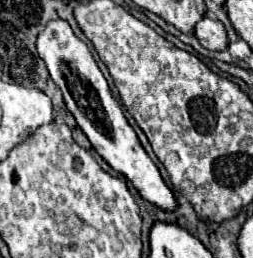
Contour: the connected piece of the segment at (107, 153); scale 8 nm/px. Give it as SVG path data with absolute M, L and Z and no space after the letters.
M51 20L45 30L37 36L37 50L41 60L47 64L51 80L59 86L67 108L75 116L79 128L87 134L91 146L97 150L97 154L119 174L123 174L133 188L151 204L165 212L177 210L177 200L171 192L171 188L161 178L159 168L155 162L147 156L145 148L141 146L135 130L129 126L121 104L111 96L109 84L99 70L97 62L93 60L87 44L79 40L71 26L65 20Z

